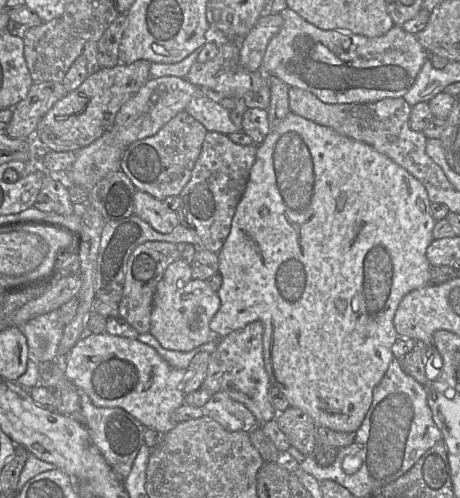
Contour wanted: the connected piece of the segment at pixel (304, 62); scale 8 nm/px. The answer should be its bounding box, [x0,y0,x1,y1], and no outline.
[259,7,429,103]

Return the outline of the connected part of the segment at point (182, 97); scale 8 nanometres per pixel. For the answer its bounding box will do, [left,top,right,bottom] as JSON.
[111,76,204,146]

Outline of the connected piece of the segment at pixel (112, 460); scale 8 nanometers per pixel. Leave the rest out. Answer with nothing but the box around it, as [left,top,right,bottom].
[79,392,145,482]

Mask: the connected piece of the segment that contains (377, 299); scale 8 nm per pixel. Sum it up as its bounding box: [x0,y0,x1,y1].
[210,111,436,432]

